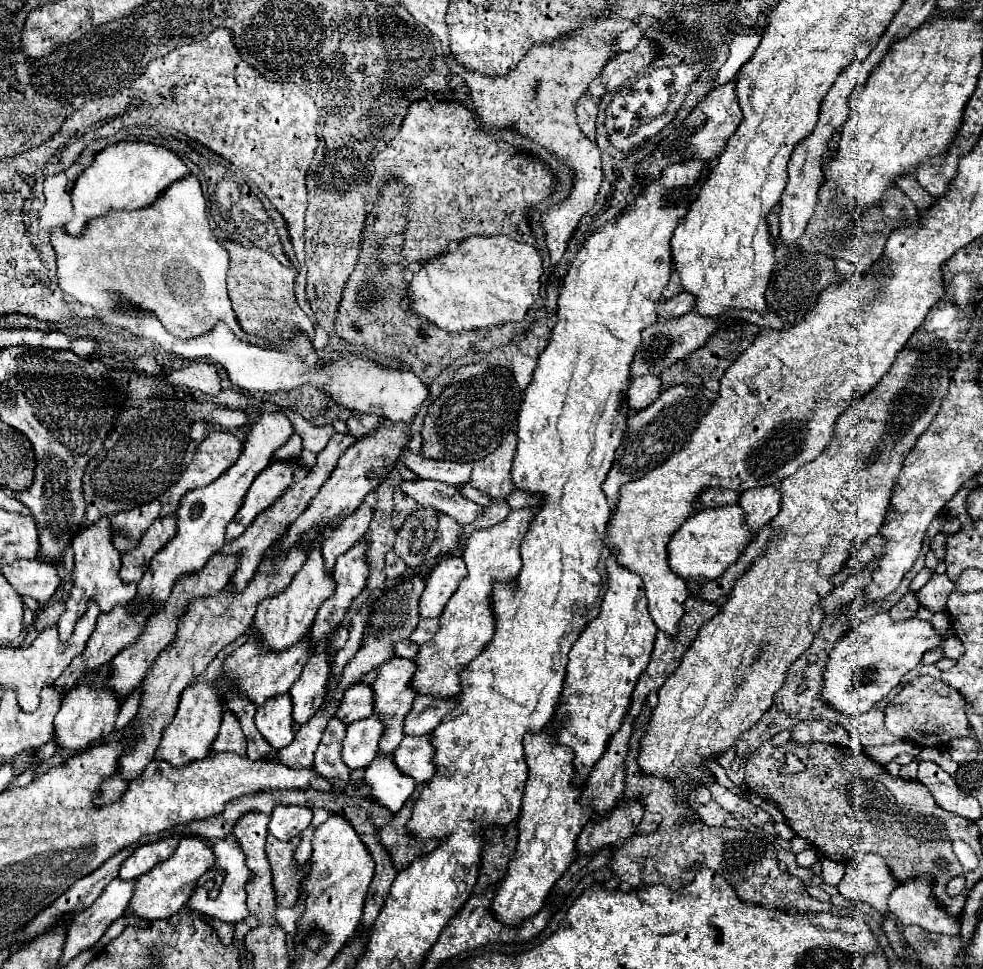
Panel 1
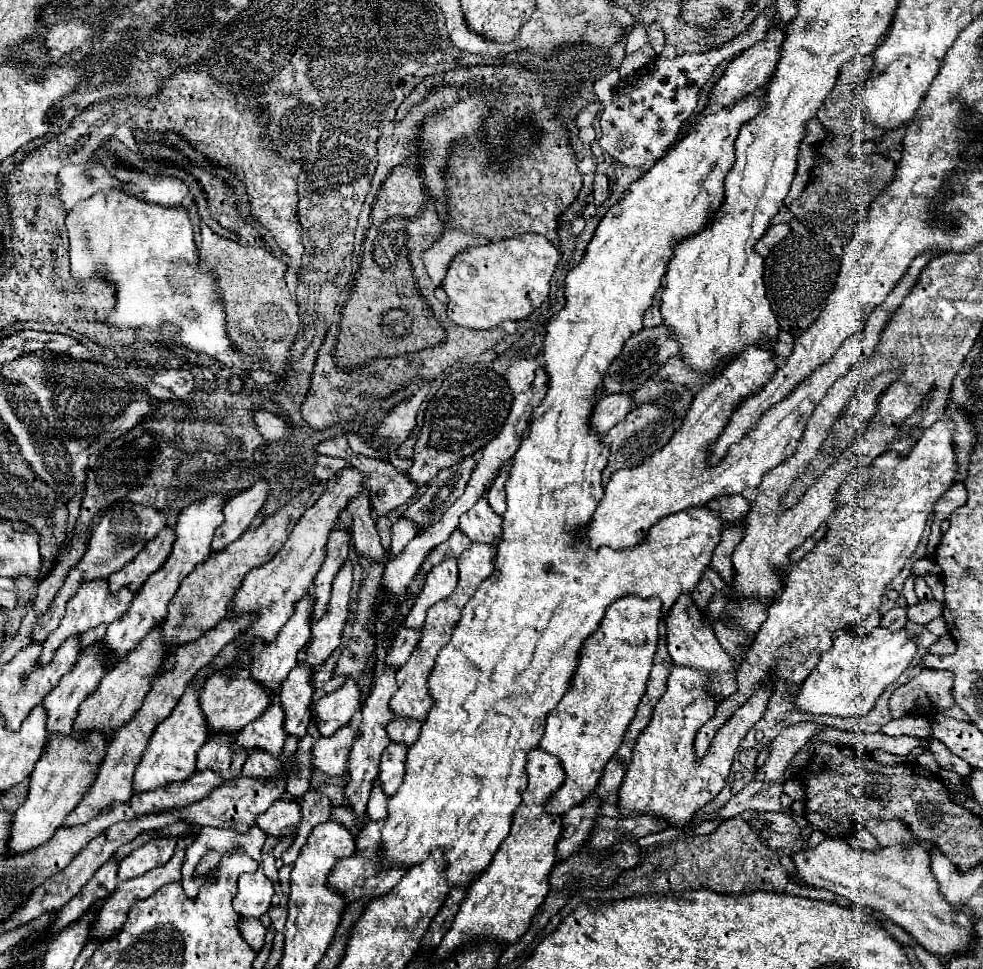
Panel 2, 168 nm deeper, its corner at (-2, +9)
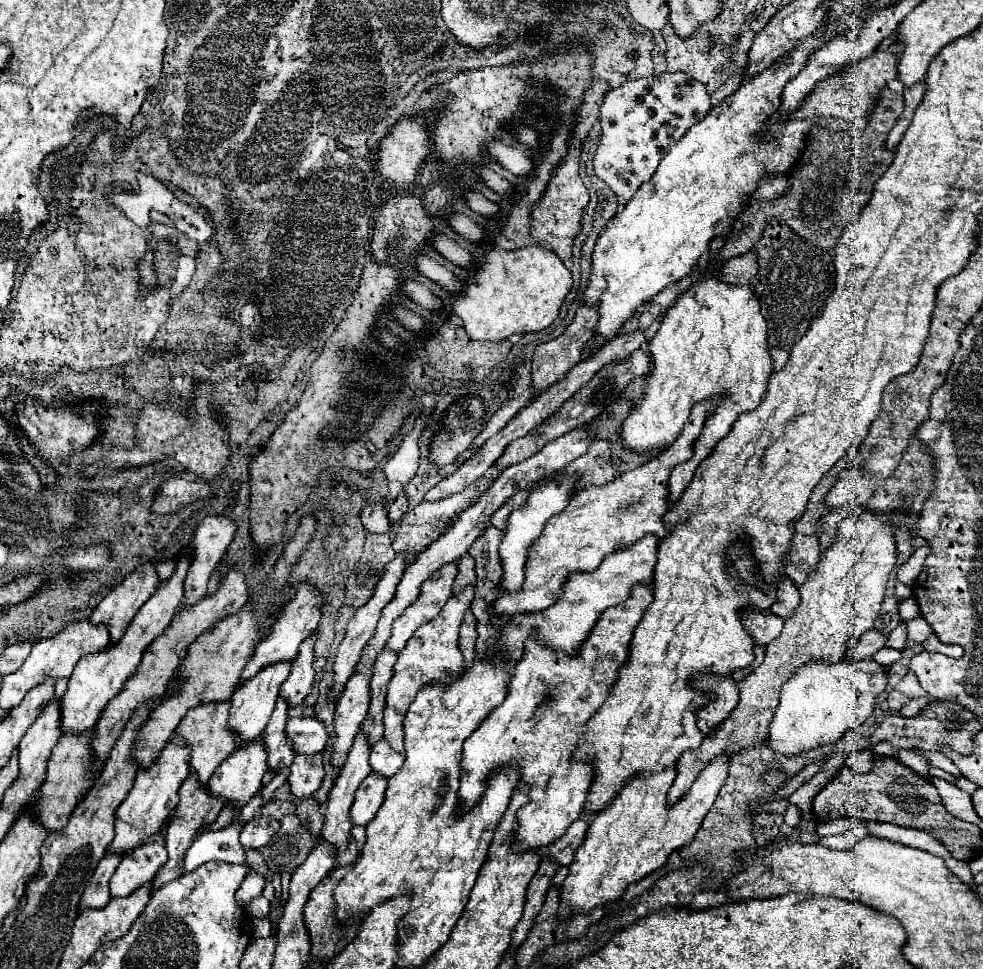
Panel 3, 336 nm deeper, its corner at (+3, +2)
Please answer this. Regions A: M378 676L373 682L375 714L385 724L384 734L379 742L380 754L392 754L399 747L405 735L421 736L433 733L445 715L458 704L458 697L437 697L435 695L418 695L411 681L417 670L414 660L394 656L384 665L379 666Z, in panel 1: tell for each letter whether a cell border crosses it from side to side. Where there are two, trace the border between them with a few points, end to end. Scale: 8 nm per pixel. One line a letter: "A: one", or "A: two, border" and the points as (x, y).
A: two, border (418, 695), (404, 718), (403, 731), (406, 734)

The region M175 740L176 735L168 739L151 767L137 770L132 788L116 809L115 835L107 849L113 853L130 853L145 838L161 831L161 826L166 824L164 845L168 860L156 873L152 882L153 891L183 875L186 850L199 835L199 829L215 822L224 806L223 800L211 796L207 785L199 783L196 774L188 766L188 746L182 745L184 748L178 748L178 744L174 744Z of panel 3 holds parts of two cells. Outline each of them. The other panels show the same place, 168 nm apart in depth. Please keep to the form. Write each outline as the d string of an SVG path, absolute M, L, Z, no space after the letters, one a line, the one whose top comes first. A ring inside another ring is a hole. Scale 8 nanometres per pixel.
M173 735L158 754L157 760L147 769L138 769L136 779L124 802L118 806L115 813L115 835L107 851L113 853L130 853L147 837L153 836L161 831L161 826L168 823L178 807L178 790L188 775L191 775L192 769L188 766L189 748L178 748L174 744L177 736Z
M194 773L188 775L188 778L180 786L178 793L178 807L175 808L174 814L166 824L167 828L164 831L164 845L168 852L168 860L166 864L162 865L162 868L158 869L158 873L156 873L152 882L153 891L183 875L183 860L186 850L190 848L196 836L199 835L199 829L215 822L217 820L216 817L220 814L224 806L223 800L211 796L210 791L207 791L207 785L199 783Z

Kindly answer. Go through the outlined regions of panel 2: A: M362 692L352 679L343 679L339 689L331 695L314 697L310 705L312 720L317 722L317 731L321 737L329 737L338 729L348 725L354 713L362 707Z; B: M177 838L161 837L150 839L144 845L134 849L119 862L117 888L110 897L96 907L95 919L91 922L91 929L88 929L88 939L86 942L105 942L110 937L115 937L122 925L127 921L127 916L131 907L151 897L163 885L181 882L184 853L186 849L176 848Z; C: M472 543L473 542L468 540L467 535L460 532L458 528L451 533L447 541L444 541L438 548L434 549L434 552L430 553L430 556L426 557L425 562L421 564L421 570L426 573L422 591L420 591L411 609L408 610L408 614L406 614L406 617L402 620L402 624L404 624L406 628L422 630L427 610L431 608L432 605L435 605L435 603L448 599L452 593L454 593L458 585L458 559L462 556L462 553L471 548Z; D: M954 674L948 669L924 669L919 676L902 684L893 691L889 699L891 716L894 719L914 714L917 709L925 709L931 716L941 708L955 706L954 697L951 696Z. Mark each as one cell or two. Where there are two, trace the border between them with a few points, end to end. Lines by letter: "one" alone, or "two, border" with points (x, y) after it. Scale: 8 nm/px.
A: one
B: two, border (176, 848), (172, 855), (160, 866), (155, 866), (149, 871), (133, 878), (120, 880)
C: two, border (457, 560), (455, 558), (441, 560), (427, 574)
D: one

